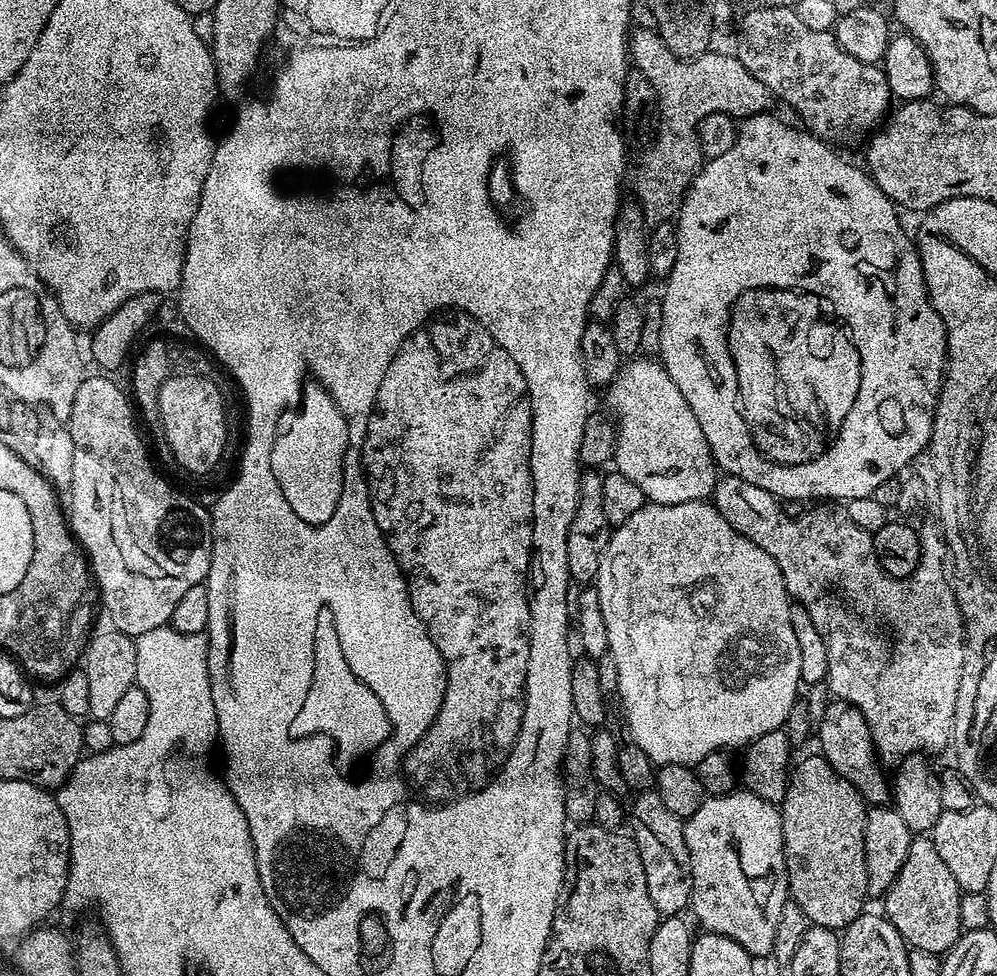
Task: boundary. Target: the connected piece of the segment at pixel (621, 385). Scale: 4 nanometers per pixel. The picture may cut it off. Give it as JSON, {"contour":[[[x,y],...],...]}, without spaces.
{"contour":[[[652,358],[629,359],[606,388],[606,394],[607,411],[616,425],[615,471],[635,482],[645,501],[654,504],[707,501],[715,493],[718,465],[706,442],[706,434],[702,434],[702,426],[698,426],[698,418],[694,418],[690,402],[682,398],[682,390],[674,386],[674,378],[670,378],[663,364]]]}

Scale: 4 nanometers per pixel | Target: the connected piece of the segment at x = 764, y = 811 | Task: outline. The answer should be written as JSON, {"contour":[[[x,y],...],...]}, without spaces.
{"contour":[[[737,790],[725,796],[710,796],[704,799],[702,806],[694,810],[692,816],[684,820],[684,837],[686,838],[686,850],[690,854],[690,870],[692,871],[692,903],[690,912],[696,915],[696,920],[703,931],[722,934],[726,938],[734,938],[742,950],[746,950],[753,958],[767,957],[774,946],[774,934],[778,934],[778,918],[782,918],[782,906],[788,901],[788,871],[784,861],[784,839],[782,838],[782,818],[780,809],[775,804],[758,798],[758,794],[747,790]]]}

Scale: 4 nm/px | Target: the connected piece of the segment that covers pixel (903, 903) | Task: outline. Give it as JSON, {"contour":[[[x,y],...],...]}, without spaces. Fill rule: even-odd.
{"contour":[[[920,834],[910,842],[902,870],[898,870],[898,876],[882,897],[882,912],[909,948],[943,954],[954,947],[962,934],[958,918],[961,895],[954,874],[950,874],[938,850],[934,850],[934,842],[927,835]]]}

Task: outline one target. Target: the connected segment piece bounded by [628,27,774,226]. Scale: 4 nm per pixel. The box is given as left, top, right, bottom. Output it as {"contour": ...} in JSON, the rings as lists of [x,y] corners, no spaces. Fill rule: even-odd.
{"contour":[[[651,27],[640,28],[631,33],[628,38],[628,54],[635,71],[646,74],[646,82],[654,86],[656,91],[656,107],[658,109],[658,131],[653,135],[649,148],[639,153],[640,165],[636,168],[636,196],[635,203],[640,205],[644,215],[645,225],[655,226],[667,224],[680,210],[680,204],[684,201],[684,192],[692,185],[692,180],[699,174],[706,157],[700,148],[700,124],[710,114],[726,114],[733,118],[747,118],[767,113],[771,104],[774,104],[772,91],[742,62],[735,54],[728,56],[724,52],[709,50],[701,56],[695,56],[693,60],[680,60],[668,49],[666,42],[662,42],[660,33]]]}

